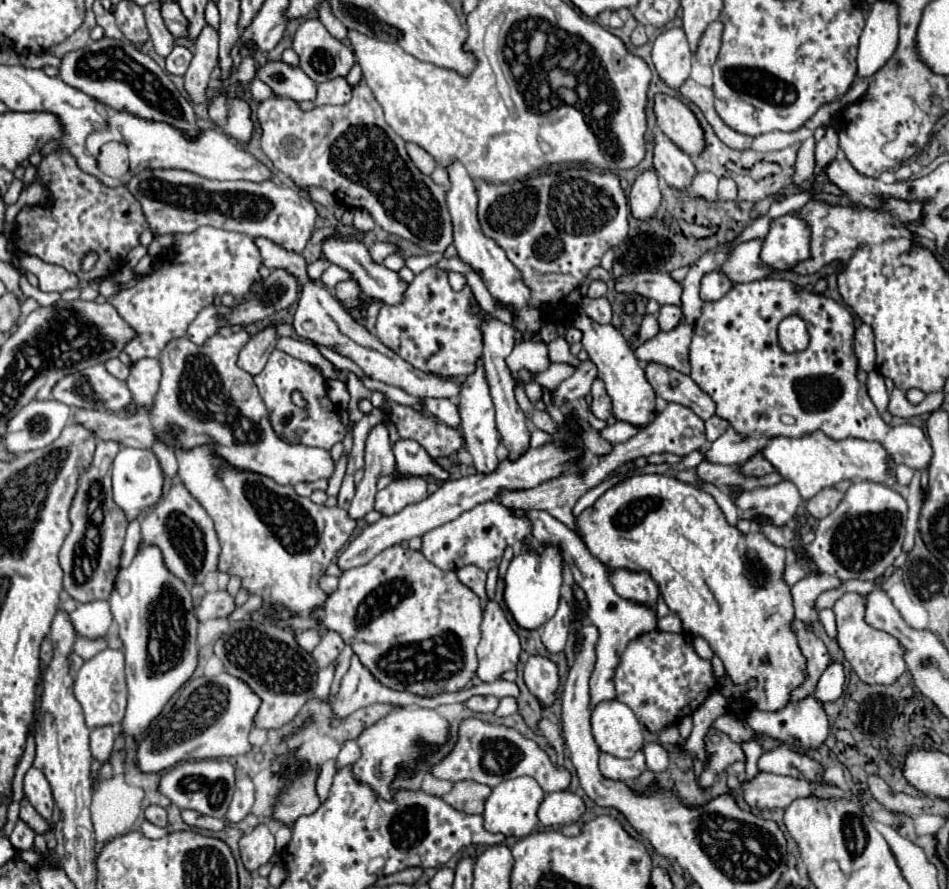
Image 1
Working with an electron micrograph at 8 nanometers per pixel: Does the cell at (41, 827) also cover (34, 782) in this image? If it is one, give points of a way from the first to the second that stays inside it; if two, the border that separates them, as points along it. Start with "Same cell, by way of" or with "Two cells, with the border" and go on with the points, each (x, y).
Two cells, with the border (25, 797), (39, 813), (39, 816), (50, 823)

